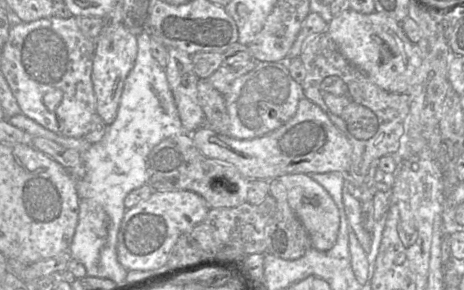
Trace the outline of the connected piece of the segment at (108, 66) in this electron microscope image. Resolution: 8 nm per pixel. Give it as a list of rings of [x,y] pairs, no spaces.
[[[123,23],[110,28],[105,26],[99,37],[95,40],[91,79],[97,100],[96,114],[108,126],[116,119],[124,83],[134,67],[137,53],[137,36],[130,32]]]

